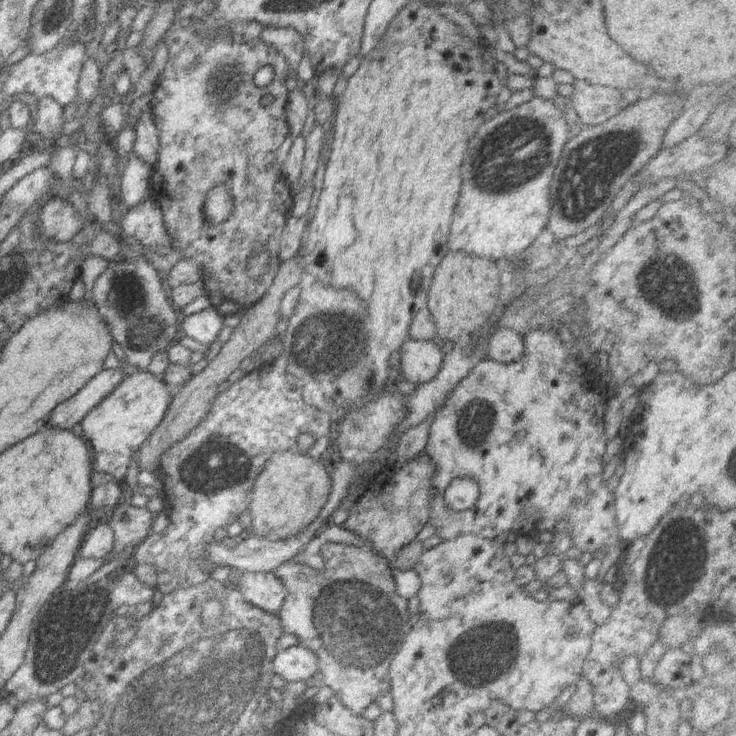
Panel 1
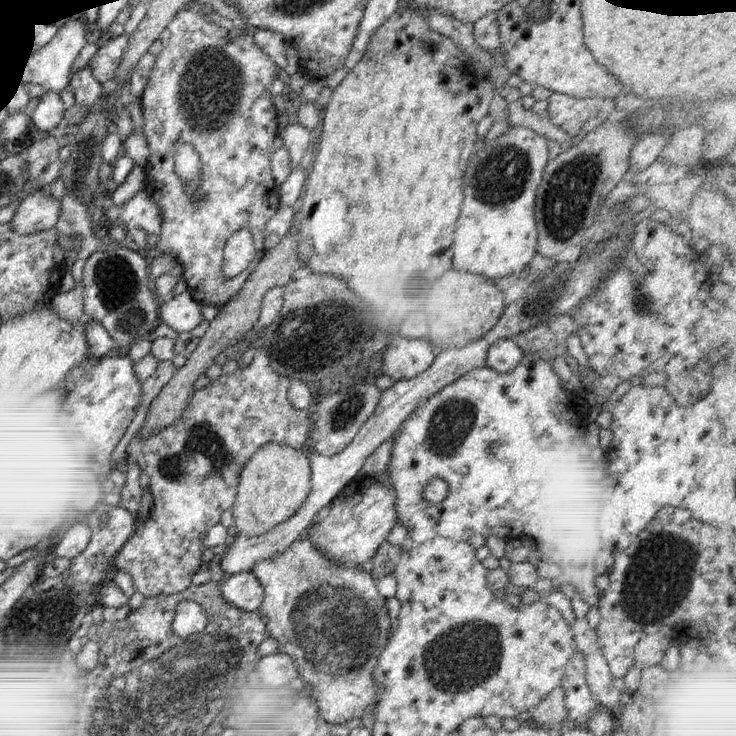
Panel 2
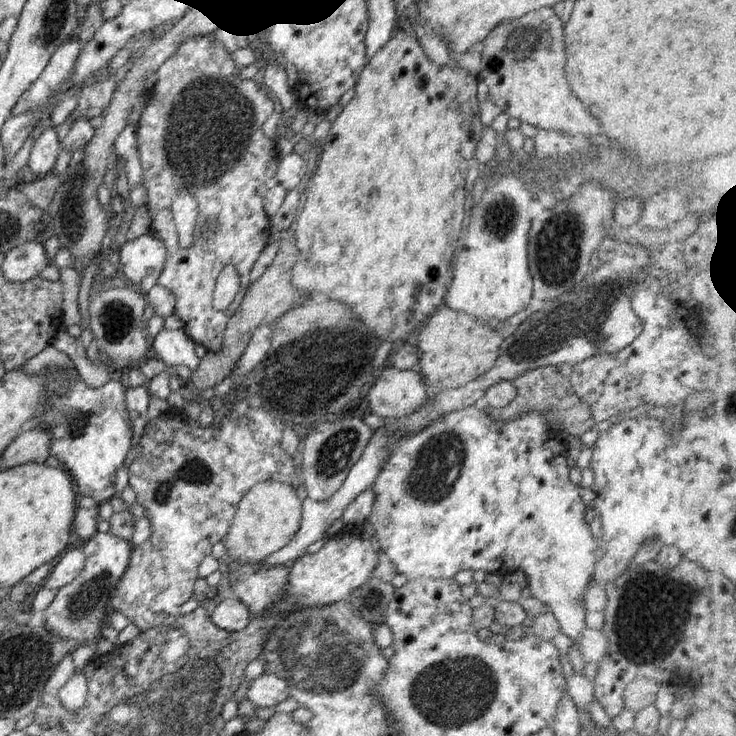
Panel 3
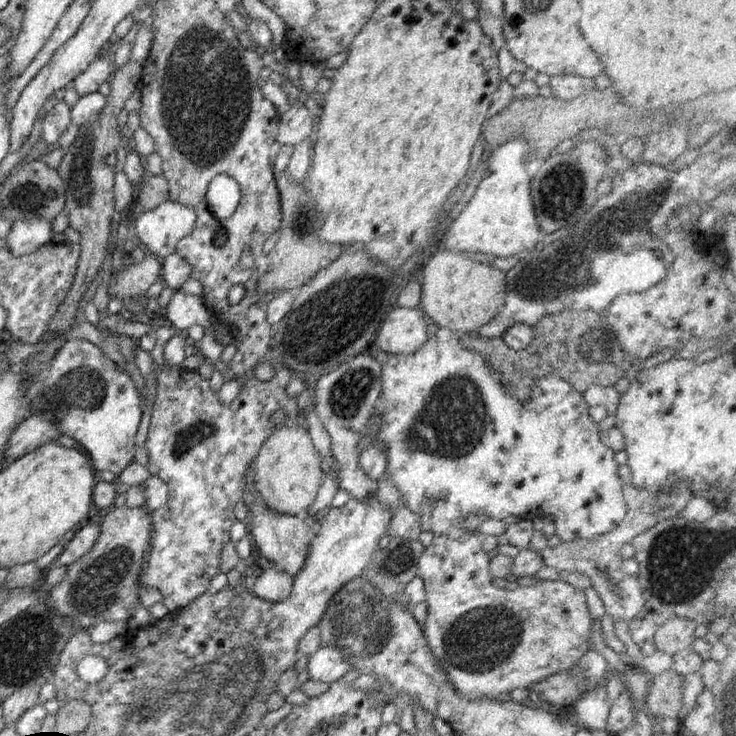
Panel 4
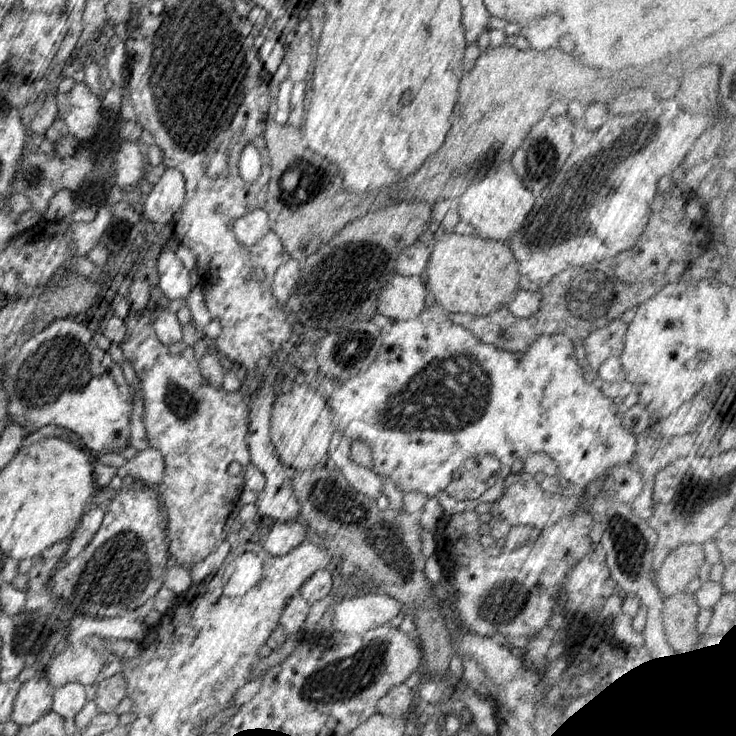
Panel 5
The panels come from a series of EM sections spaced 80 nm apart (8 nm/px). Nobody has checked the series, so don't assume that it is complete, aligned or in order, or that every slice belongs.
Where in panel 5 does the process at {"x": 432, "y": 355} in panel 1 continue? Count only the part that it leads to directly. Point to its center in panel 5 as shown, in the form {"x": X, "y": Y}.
{"x": 403, "y": 298}

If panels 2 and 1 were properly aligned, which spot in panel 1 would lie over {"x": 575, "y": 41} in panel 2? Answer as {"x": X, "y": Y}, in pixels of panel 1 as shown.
{"x": 594, "y": 29}

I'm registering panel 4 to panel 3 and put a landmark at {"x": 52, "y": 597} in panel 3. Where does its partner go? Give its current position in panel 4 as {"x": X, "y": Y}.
{"x": 72, "y": 569}

